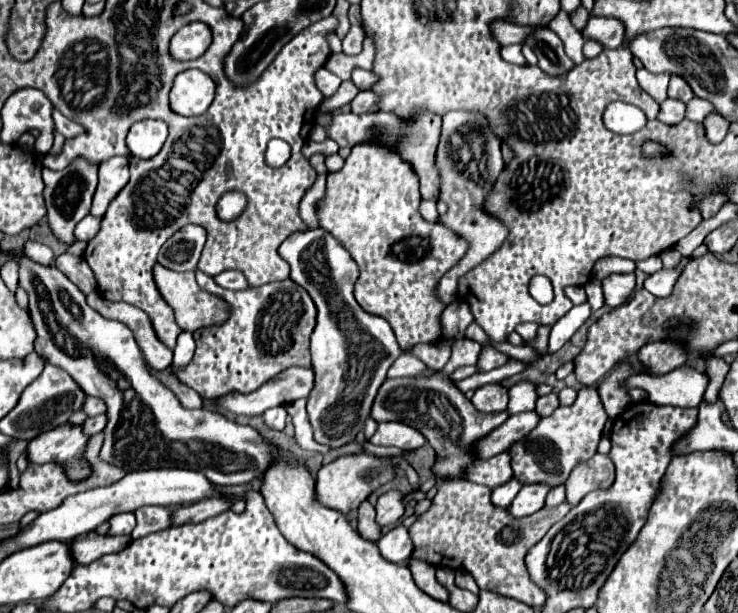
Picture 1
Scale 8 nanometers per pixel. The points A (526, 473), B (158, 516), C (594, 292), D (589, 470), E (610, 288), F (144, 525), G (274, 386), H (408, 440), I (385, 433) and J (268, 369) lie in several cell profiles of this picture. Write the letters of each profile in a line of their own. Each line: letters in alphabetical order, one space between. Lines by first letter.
A
B F
C
D
E
G
H I
J

